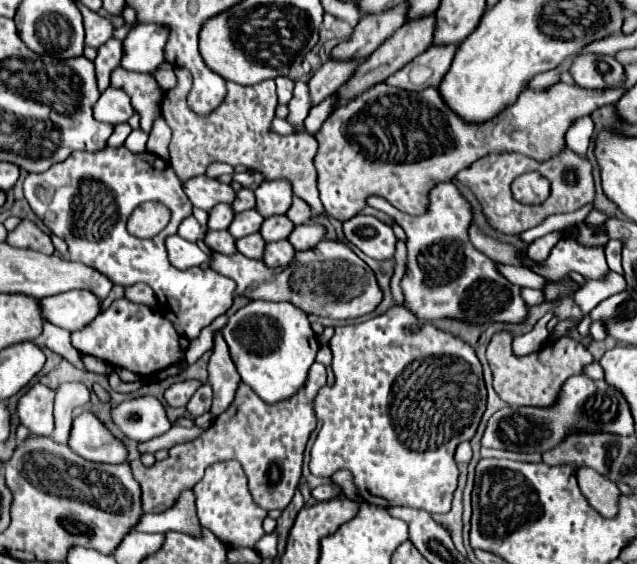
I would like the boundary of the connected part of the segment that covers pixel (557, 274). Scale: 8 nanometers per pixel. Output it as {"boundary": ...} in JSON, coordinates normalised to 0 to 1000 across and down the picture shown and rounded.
{"boundary":[[[881,424],[852,466],[830,459],[824,445],[815,452],[815,459],[824,473],[837,477],[859,498],[878,498],[890,491],[893,480],[906,480],[918,495],[943,495],[956,480],[950,452],[943,449],[943,434],[922,438],[912,434],[906,424]]]}

